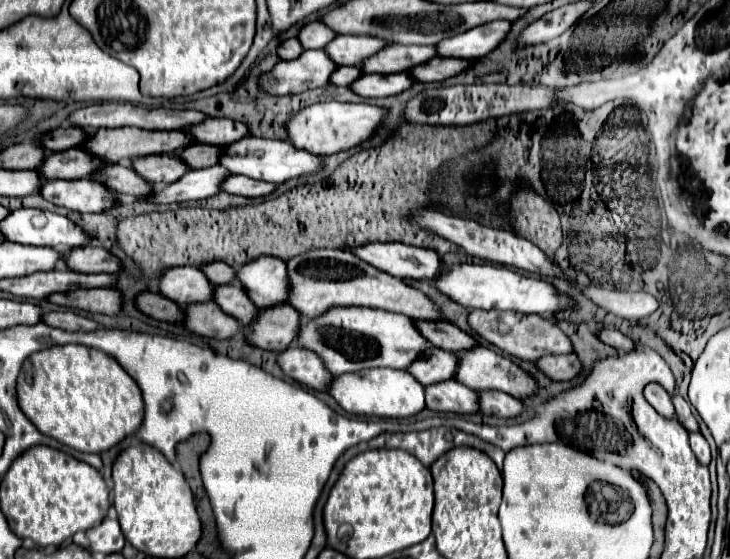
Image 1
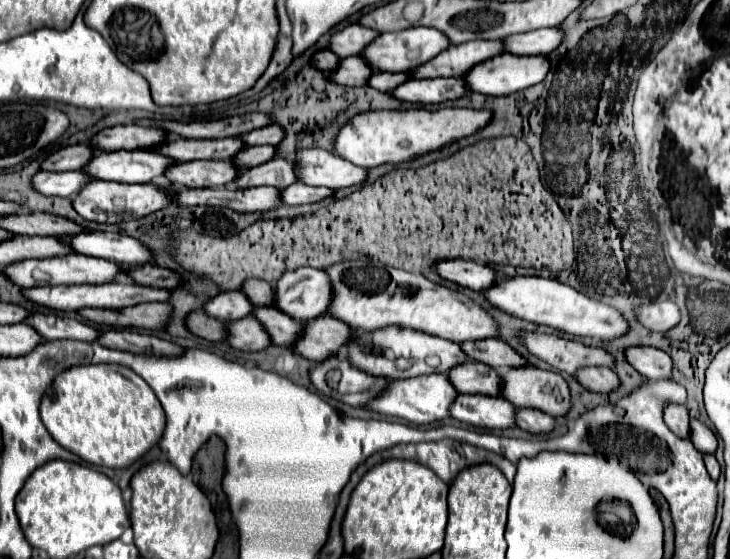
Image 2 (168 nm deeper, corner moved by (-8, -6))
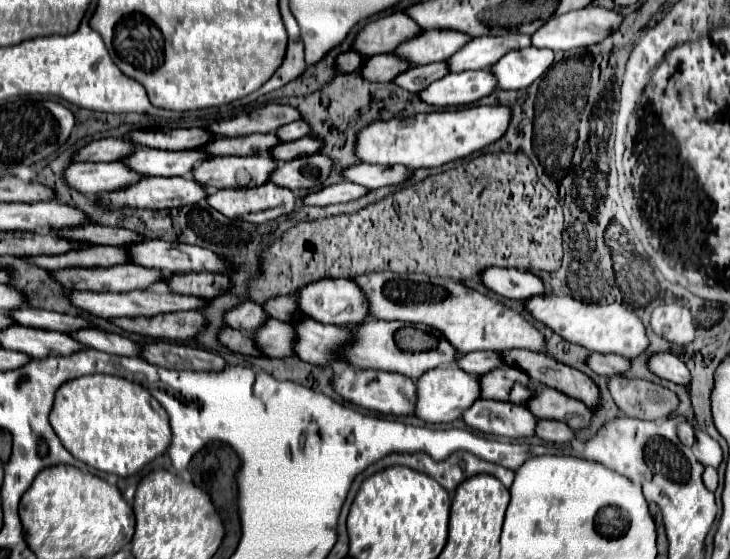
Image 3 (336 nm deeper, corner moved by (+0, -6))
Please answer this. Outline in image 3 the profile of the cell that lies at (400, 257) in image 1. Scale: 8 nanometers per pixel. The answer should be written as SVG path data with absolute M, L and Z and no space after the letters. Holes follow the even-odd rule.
M491 266L491 268L481 270L479 278L485 288L493 290L495 294L499 294L503 298L525 300L529 296L537 296L537 294L547 292L547 288L543 286L543 282L537 276L533 276L531 272L515 270L515 268Z

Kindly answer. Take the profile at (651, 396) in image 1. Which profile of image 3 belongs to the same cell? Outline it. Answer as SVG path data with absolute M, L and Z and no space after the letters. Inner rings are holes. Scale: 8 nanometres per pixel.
M681 422L681 424L677 426L677 436L679 436L681 444L691 446L691 444L693 444L693 428L691 428L691 424L689 424L689 422Z

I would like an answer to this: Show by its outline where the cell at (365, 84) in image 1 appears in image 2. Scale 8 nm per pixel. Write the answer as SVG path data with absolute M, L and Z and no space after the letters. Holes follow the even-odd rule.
M433 78L433 80L409 80L393 90L393 96L405 102L417 104L441 104L457 100L469 92L465 78Z

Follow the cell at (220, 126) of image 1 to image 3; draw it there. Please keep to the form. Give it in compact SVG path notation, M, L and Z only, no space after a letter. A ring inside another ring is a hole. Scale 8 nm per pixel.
M297 120L297 122L291 122L291 124L285 124L281 126L275 136L279 138L279 142L289 142L289 140L299 140L303 136L309 134L309 124L305 124L303 120Z

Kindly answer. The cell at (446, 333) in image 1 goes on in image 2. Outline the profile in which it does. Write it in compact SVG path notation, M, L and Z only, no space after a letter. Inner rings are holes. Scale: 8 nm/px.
M491 338L491 340L481 340L481 342L465 342L461 344L465 354L471 360L479 360L483 364L489 364L493 368L521 368L529 366L529 362L515 352L511 346L507 346L503 340Z

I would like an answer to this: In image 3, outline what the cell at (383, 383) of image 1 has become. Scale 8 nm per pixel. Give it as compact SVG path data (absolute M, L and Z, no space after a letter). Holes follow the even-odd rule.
M445 364L439 368L431 368L423 372L417 380L417 398L415 398L415 416L423 422L439 424L439 422L453 422L461 418L463 410L473 404L473 400L479 398L479 384L477 378L461 372L459 368L453 368L453 364Z

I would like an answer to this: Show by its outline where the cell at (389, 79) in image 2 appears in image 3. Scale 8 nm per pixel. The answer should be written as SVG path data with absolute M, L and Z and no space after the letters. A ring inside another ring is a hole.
M435 62L435 64L425 64L425 66L413 66L401 72L401 76L397 76L393 82L407 92L419 92L421 88L427 88L431 82L443 78L445 74L447 74L445 62Z

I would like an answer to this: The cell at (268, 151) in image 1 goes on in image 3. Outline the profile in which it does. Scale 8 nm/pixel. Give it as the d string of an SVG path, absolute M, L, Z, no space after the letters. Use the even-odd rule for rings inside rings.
M353 164L341 170L343 180L361 184L369 190L381 188L381 186L393 186L409 178L409 168L397 168L397 166L377 166L377 164Z

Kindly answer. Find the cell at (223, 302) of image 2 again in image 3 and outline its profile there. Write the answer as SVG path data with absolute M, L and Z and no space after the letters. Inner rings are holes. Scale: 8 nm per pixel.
M251 300L241 302L239 306L227 310L223 316L227 326L231 326L235 330L245 330L249 334L253 334L255 328L259 328L265 318L267 318L267 314L263 312L263 308Z

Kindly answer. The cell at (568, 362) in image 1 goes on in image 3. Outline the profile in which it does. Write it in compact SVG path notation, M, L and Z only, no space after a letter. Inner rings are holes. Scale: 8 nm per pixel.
M609 376L607 390L619 410L641 420L657 420L669 416L677 406L677 396L663 386L625 376ZM657 392L657 402L655 402Z

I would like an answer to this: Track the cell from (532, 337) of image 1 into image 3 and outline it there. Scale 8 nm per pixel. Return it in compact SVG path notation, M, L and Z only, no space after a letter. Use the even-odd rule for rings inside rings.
M589 354L587 356L587 366L601 376L613 376L613 374L623 374L629 370L629 360L619 354Z

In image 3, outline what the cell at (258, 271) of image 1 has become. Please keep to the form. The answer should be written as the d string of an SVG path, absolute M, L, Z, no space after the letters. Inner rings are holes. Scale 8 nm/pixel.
M321 278L313 280L311 284L305 284L297 290L297 310L313 318L321 324L335 324L335 326L355 326L361 324L367 318L365 312L365 298L361 296L361 290L357 290L357 284L345 278Z

